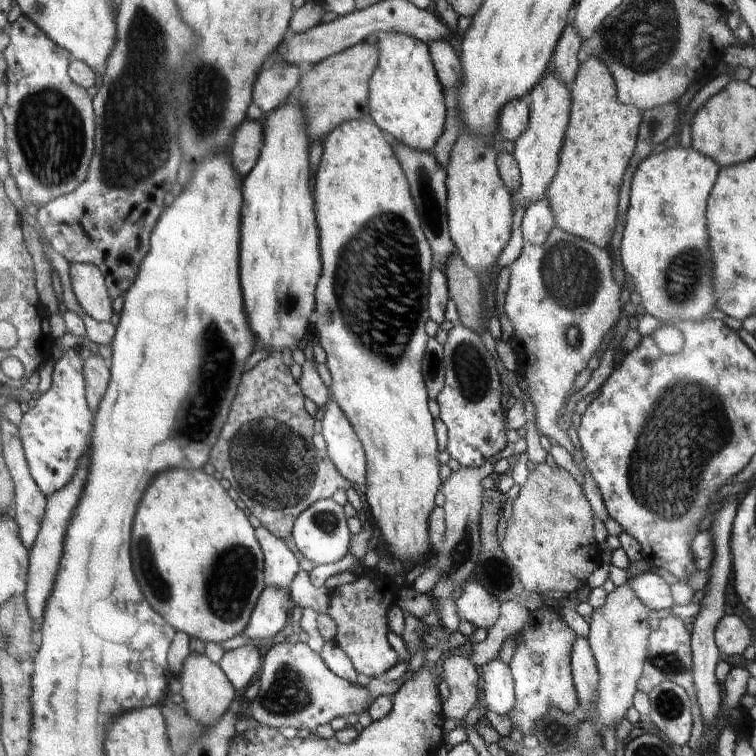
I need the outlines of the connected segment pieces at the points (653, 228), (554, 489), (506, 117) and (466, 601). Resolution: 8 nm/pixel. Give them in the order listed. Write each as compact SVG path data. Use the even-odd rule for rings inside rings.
M678 146L677 148L671 148L660 152L659 154L651 154L642 159L640 164L634 172L634 176L631 182L629 206L627 208L627 220L625 228L623 230L623 236L619 247L619 260L624 267L625 272L630 274L634 290L640 294L642 298L642 306L648 314L658 318L662 324L677 325L678 322L700 322L716 304L716 294L714 294L714 288L712 288L712 282L714 282L714 262L712 262L712 252L710 252L710 246L708 246L708 226L706 226L706 206L708 196L714 188L716 182L716 174L718 174L718 166L720 164L716 162L714 158L710 158L706 154L700 154L692 148L684 148Z
M538 464L513 500L512 518L502 538L504 554L513 563L528 592L560 590L570 594L587 585L588 577L602 562L594 536L594 511L580 484L568 470Z
M528 94L514 102L504 105L504 114L500 114L500 130L496 134L501 140L518 140L530 124L531 103Z
M470 580L465 583L456 602L460 620L477 628L489 629L499 620L502 604L480 582Z

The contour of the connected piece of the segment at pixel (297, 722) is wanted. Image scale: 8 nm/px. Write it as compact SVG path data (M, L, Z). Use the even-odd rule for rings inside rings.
M291 638L284 643L271 643L263 653L259 670L259 692L252 702L242 703L239 718L252 717L262 726L275 729L304 728L316 733L318 726L328 724L334 718L360 715L370 709L368 688L340 678L308 643Z

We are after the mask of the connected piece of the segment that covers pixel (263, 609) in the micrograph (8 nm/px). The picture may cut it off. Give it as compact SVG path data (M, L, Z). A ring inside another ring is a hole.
M267 586L259 597L258 604L251 614L243 636L246 641L268 640L277 632L284 630L285 621L290 618L292 606L290 605L289 588L280 586Z

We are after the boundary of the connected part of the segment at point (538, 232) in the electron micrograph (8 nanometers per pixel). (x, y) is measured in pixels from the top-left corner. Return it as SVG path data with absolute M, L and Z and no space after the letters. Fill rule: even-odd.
M548 198L527 206L521 224L523 242L544 244L556 228L555 212L552 211Z

